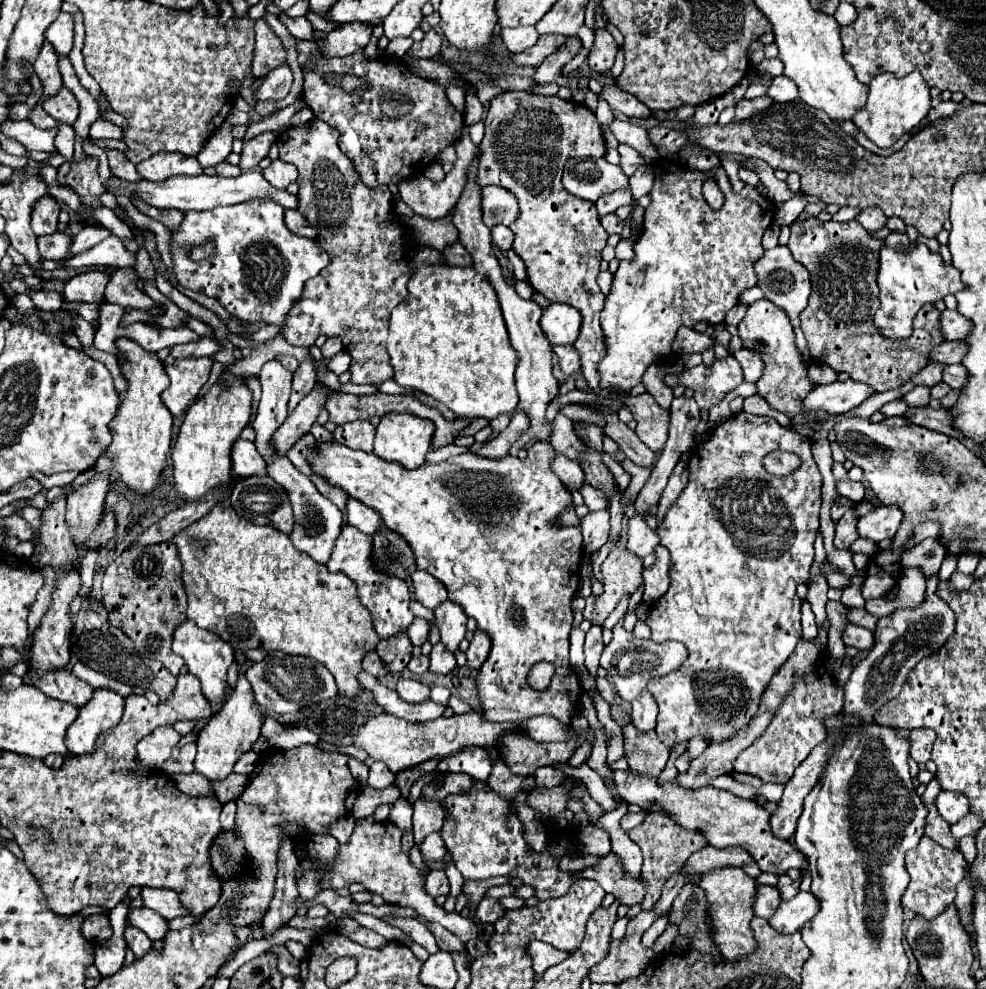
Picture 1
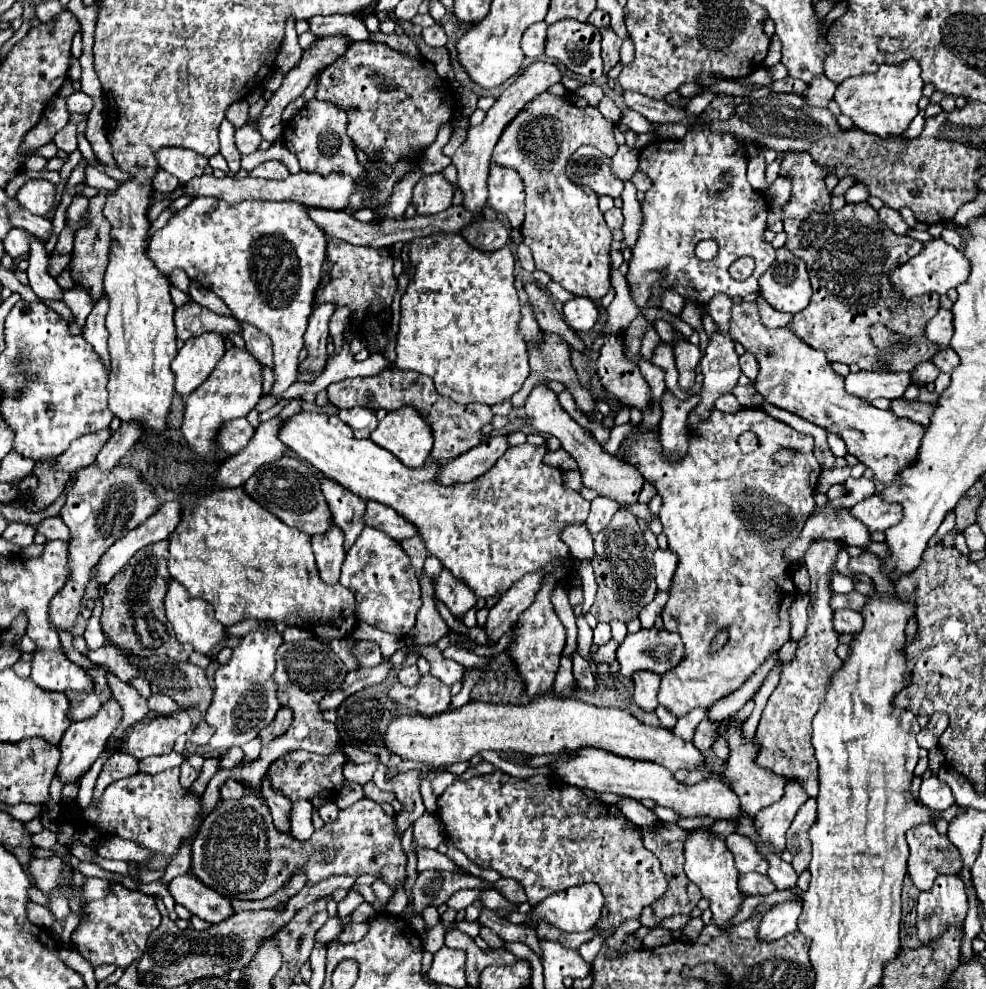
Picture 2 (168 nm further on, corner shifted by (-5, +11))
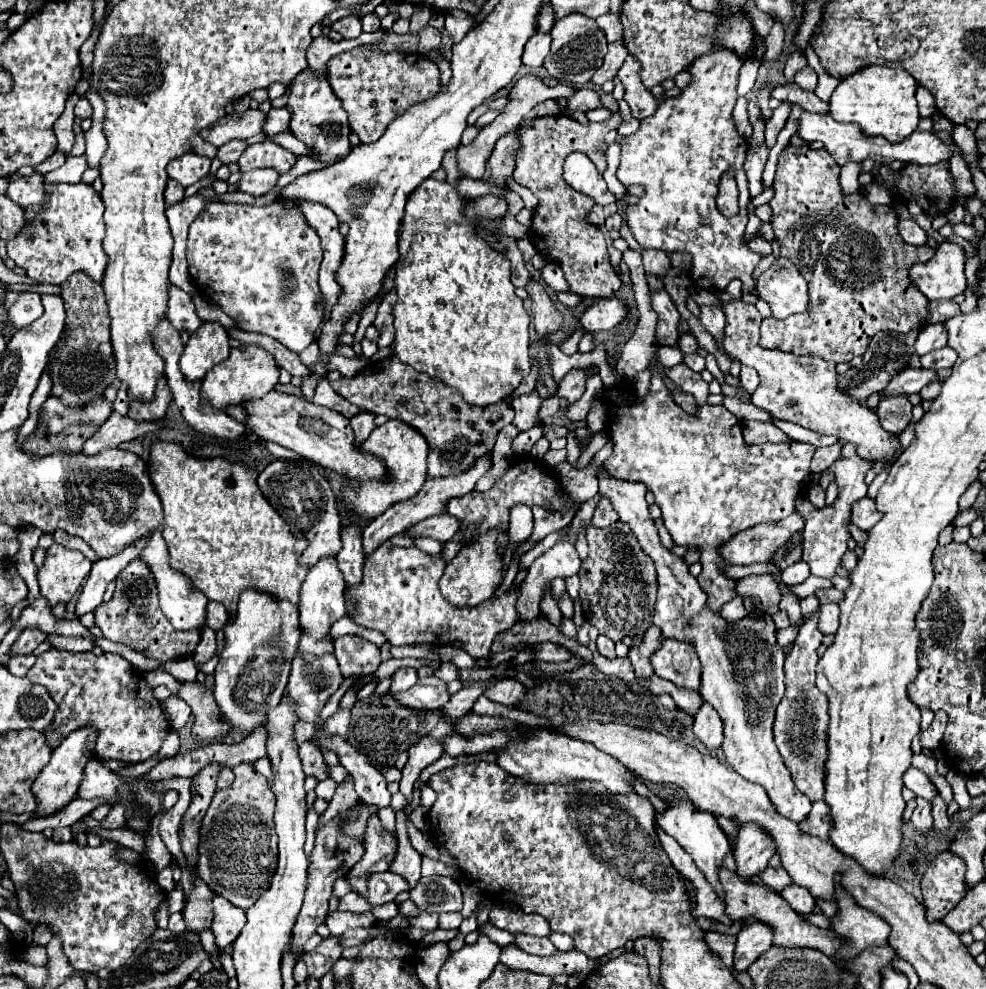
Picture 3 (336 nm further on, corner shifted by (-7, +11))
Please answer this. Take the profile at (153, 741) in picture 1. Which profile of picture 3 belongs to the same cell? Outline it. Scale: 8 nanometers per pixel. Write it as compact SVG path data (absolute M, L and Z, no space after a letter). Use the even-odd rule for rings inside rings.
M50 648L38 656L26 678L32 684L44 686L58 704L52 724L44 730L44 738L50 748L58 748L60 742L76 728L88 726L94 728L98 736L92 750L94 758L136 764L152 758L170 730L160 702L152 696L152 688L146 684L144 674L134 670L130 662L118 654L104 652L102 656L96 656L92 652L74 654Z

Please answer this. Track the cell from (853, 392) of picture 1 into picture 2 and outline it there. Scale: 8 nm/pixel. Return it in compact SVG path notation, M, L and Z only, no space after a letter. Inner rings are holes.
M856 372L848 374L844 378L844 388L848 394L858 396L862 400L872 402L874 398L900 398L904 390L910 384L910 374L908 372L888 372L888 374L878 374L878 372Z

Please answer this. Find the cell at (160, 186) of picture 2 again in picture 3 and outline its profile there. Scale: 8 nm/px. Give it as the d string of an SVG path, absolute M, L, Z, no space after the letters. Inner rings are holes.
M170 180L168 186L166 186L164 196L166 196L166 204L168 204L168 206L178 204L178 202L184 200L184 186L180 186L180 184L176 184L174 180Z

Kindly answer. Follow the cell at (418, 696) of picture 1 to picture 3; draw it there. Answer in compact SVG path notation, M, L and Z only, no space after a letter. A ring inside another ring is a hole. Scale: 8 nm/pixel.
M398 668L392 676L392 684L390 684L390 694L396 694L396 692L404 692L408 688L412 688L416 684L418 676L416 676L416 670L414 668Z

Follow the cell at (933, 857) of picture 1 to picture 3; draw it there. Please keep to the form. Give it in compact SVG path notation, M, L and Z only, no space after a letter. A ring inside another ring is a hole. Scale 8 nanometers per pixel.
M916 798L916 810L914 810L910 822L912 822L918 830L922 830L922 832L926 832L926 830L932 828L932 814L930 814L930 810L932 810L932 804L930 804L928 800Z

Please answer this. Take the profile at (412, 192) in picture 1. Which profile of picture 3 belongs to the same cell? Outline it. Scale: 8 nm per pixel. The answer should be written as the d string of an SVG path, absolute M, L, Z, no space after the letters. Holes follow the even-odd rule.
M424 180L408 198L400 232L400 258L396 262L394 352L400 362L452 384L474 406L488 406L508 398L530 372L528 326L530 316L510 282L510 262L492 250L476 232L476 224L464 216L464 202L448 182Z

